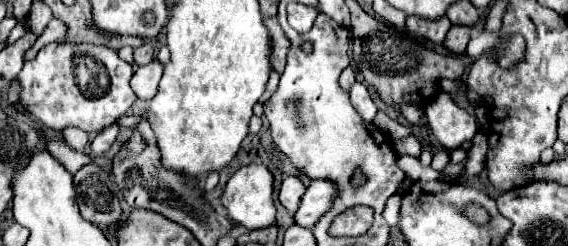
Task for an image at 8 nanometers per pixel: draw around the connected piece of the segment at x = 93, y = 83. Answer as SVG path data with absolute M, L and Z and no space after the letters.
M52 42L44 46L34 60L24 62L24 68L18 74L22 84L20 104L48 128L64 130L76 126L96 134L114 124L136 102L136 94L128 84L130 78L132 66L106 46Z

